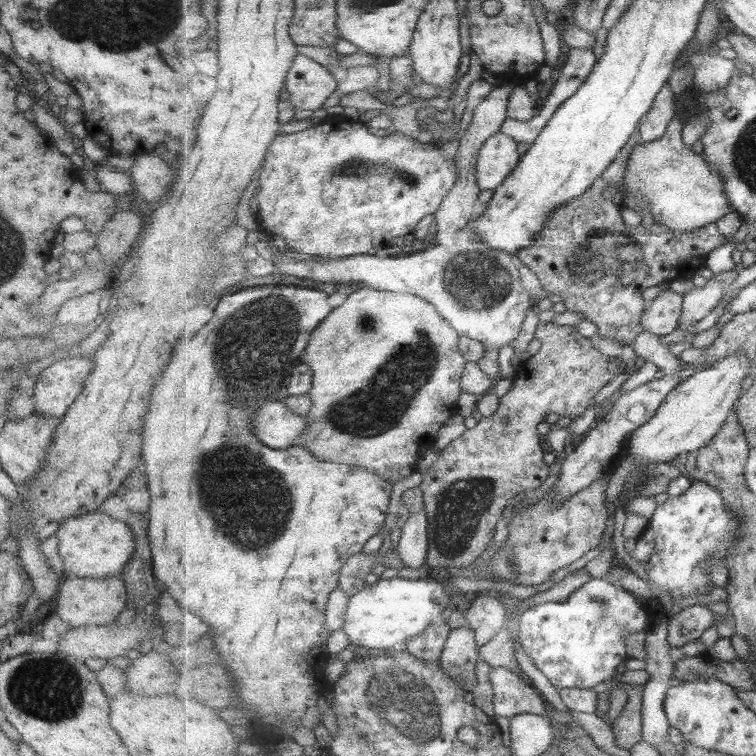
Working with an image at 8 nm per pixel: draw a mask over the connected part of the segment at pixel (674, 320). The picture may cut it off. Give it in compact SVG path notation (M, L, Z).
M671 289L658 292L656 300L646 309L642 323L646 331L664 337L676 332L682 326L682 315L685 309L685 295Z

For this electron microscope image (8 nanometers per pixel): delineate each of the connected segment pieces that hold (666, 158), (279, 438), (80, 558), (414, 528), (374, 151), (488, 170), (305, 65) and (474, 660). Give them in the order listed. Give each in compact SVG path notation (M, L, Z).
M680 111L664 137L637 144L627 162L624 182L632 196L642 195L654 209L655 220L674 230L676 234L688 234L698 228L716 224L726 214L737 212L726 193L726 184L719 172L714 172L705 155L697 154L684 144L684 124L688 116Z
M268 401L253 416L253 431L270 448L287 449L304 436L308 421L290 410L287 401Z
M108 507L78 516L65 518L55 532L58 554L64 561L64 577L102 578L117 576L134 552L134 534L122 522L115 519Z
M427 510L416 513L402 528L402 537L398 546L405 566L408 568L417 568L422 571L422 566L427 563L430 550L430 519L427 516Z
M348 120L336 126L321 123L297 133L280 134L271 144L260 180L258 181L262 194L258 196L260 209L257 218L263 224L266 233L270 236L281 235L284 238L288 238L286 242L292 246L290 249L296 250L298 253L305 253L312 255L312 257L332 258L332 260L360 254L370 254L370 252L376 252L376 250L387 250L389 244L395 243L398 239L404 240L406 236L412 235L412 232L416 230L416 226L426 216L435 216L444 205L444 201L448 199L448 194L460 182L460 171L457 156L447 157L446 150L442 150L442 146L438 144L431 145L420 142L418 139L408 137L399 131L394 133L388 131L386 136L378 136L372 134L368 129L368 125L361 121Z
M500 132L489 138L478 155L480 189L496 192L522 163L522 159L519 142L509 134Z
M300 53L295 60L294 66L290 69L286 83L287 90L291 93L291 104L298 110L320 110L330 97L338 90L338 77L330 69L321 65L318 61L312 60L309 56Z
M470 626L460 627L451 632L443 652L442 668L450 677L466 681L472 692L478 686L478 662L481 660L481 646L477 634Z

